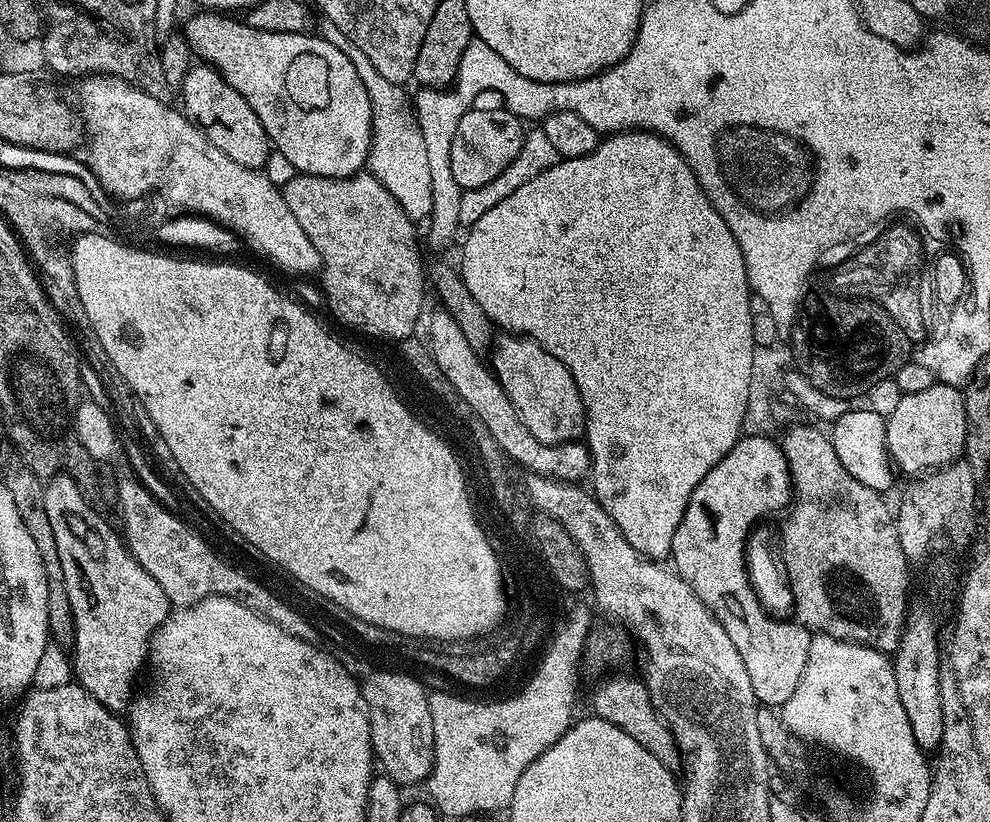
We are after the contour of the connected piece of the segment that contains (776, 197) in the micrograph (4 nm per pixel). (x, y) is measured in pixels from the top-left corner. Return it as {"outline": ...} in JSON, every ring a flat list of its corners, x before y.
{"outline":[[763,128,747,129,744,138,742,134,732,134,722,148,722,156,732,167,730,180,734,185,739,197,745,204,751,204,758,212,765,214,780,214,785,210,797,205,804,199,810,187,810,153,802,144,782,135,780,132,766,132]]}

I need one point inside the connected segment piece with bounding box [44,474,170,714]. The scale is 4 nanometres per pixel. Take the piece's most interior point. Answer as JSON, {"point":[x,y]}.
{"point":[116,607]}

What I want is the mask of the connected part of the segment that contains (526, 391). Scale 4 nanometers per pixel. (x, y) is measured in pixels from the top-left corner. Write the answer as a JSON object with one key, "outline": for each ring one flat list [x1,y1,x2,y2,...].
{"outline":[[523,334,501,336,504,337,501,340,499,337,491,349,490,367,496,374,497,382,506,390,508,400,514,406,526,430,530,430,530,434,534,434,534,438,538,438,540,444,565,444,571,440,579,441,586,432,584,403,578,394,578,386,570,370,566,370,566,366,562,366,562,362,558,362,558,358,554,358,554,354,547,352,537,340,530,340]]}

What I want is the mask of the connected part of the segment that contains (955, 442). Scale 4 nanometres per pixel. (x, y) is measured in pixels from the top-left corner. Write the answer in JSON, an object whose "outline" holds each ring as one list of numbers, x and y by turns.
{"outline":[[935,382,918,393,906,393,886,421,885,442,891,461,911,478,954,464,964,456,966,406,959,387]]}

